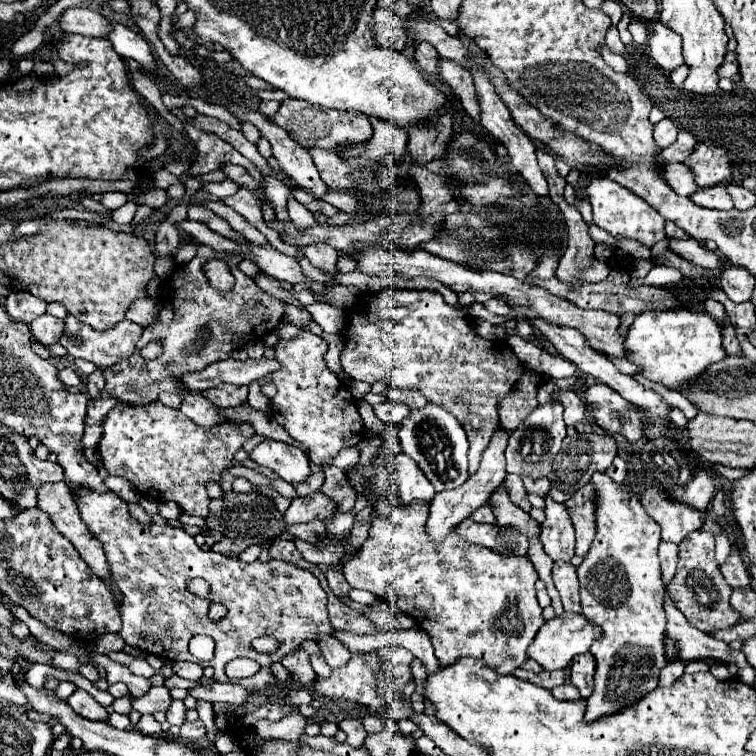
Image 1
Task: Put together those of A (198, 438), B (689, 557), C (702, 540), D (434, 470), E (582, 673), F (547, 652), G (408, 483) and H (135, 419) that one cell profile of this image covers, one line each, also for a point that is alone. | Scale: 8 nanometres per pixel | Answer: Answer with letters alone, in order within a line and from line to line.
A H
B C
D
E
F
G

